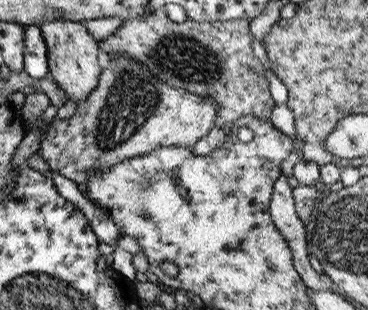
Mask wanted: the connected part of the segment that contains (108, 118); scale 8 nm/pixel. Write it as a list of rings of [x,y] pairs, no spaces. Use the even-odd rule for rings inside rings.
[[[109,57],[107,69],[71,117],[55,119],[44,133],[39,154],[52,171],[76,183],[86,195],[90,171],[110,171],[123,160],[141,157],[161,146],[191,148],[214,126],[218,105],[204,97],[159,81],[132,57]]]

